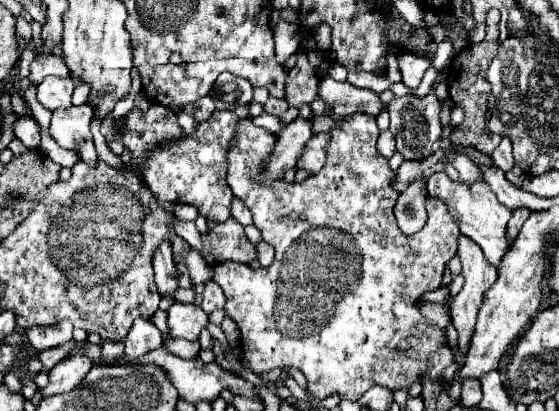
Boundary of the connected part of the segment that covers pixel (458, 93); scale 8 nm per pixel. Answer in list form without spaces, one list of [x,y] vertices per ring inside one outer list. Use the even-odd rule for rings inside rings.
[[[482,40],[480,44],[470,44],[452,58],[452,64],[448,68],[448,78],[446,78],[450,100],[464,110],[464,120],[452,132],[450,140],[452,140],[452,144],[476,148],[482,154],[492,154],[502,140],[500,136],[496,136],[488,130],[488,112],[490,112],[488,102],[492,96],[492,88],[490,88],[490,82],[486,80],[486,76],[482,76],[482,72],[486,72],[486,68],[488,68],[492,56],[496,56],[496,54],[498,54],[498,42],[496,40],[494,42]]]

